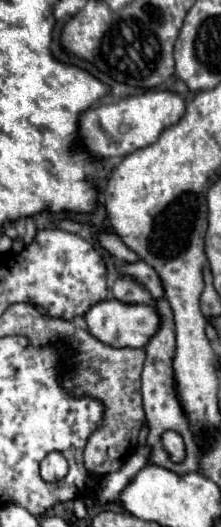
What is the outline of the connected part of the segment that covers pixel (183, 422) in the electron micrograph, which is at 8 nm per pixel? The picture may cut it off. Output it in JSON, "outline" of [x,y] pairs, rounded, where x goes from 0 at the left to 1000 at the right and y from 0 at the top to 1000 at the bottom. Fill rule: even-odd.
{"outline":[[[701,569],[710,588],[729,592],[729,600],[747,600],[747,615],[729,615],[729,630],[710,630],[710,638],[692,638],[692,645],[656,657],[665,668],[665,683],[656,683],[656,698],[638,710],[638,725],[647,725],[647,770],[656,770],[656,789],[665,789],[665,805],[674,805],[674,827],[665,827],[665,846],[683,850],[683,865],[674,865],[674,880],[729,884],[747,892],[774,892],[792,899],[855,899],[855,896],[891,896],[900,892],[900,846],[873,831],[873,820],[855,816],[855,801],[837,793],[837,782],[801,759],[801,744],[792,744],[792,721],[783,721],[783,676],[792,676],[792,626],[783,626],[783,596],[774,584],[756,577],[756,569]],[[756,816],[792,816],[828,827],[837,835],[837,850],[846,850],[846,865],[828,880],[783,880],[756,865],[756,858],[729,846],[729,824]]]}

